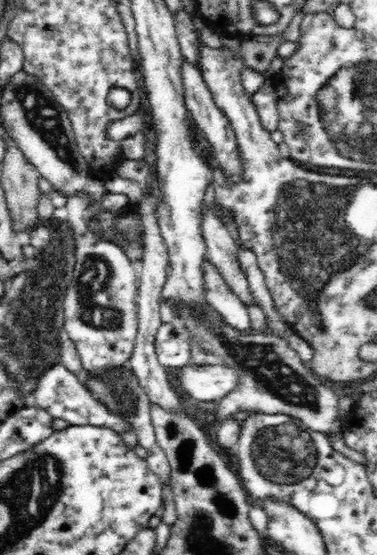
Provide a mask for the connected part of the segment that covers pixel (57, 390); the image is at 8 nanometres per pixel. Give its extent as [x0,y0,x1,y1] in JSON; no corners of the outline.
[34,363,133,434]

